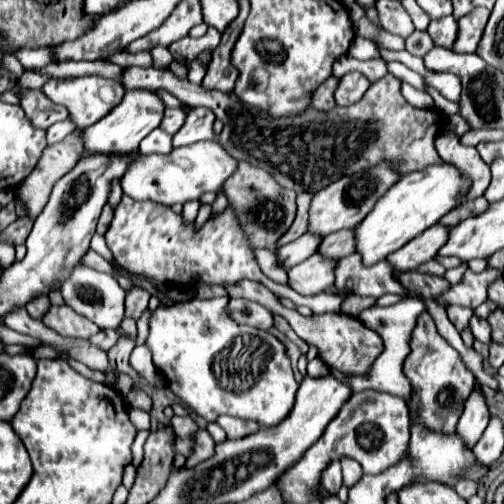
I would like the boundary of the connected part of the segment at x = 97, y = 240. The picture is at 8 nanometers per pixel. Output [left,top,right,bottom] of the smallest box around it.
[90,233,121,268]

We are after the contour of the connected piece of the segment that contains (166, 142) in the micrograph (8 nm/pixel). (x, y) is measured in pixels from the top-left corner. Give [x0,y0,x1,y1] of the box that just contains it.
[140,128,172,154]

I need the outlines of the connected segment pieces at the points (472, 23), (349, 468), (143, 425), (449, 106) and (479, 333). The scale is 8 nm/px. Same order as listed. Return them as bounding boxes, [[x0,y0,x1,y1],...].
[[452,8,490,52],[340,458,362,488],[128,408,150,430],[427,86,459,115],[470,316,490,342]]

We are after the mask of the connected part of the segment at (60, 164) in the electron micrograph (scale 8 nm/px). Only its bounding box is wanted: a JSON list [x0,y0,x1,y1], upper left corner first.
[18,128,84,218]

